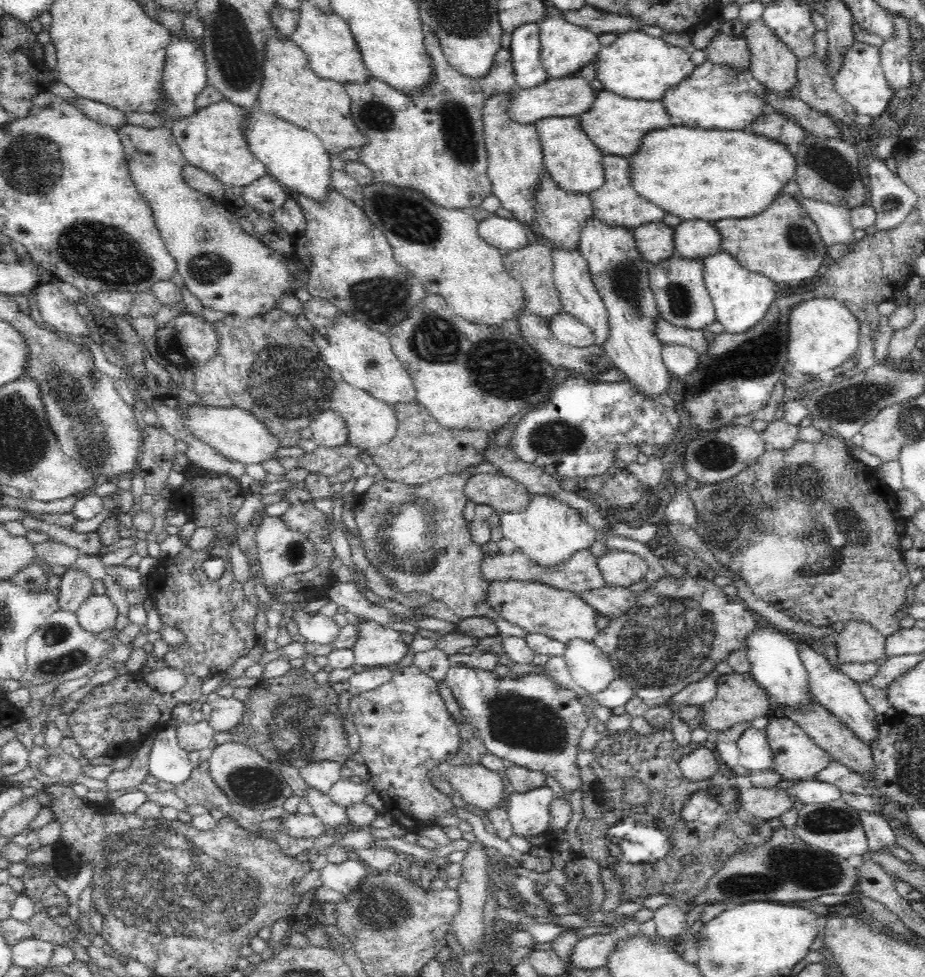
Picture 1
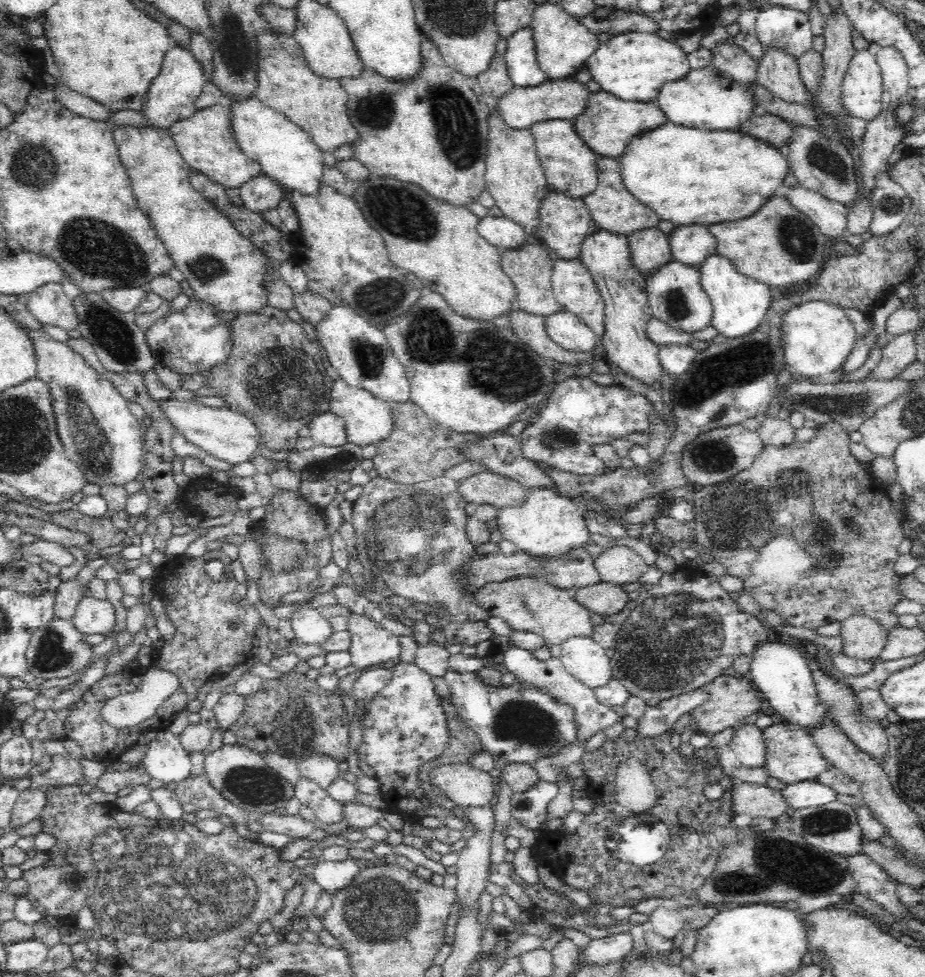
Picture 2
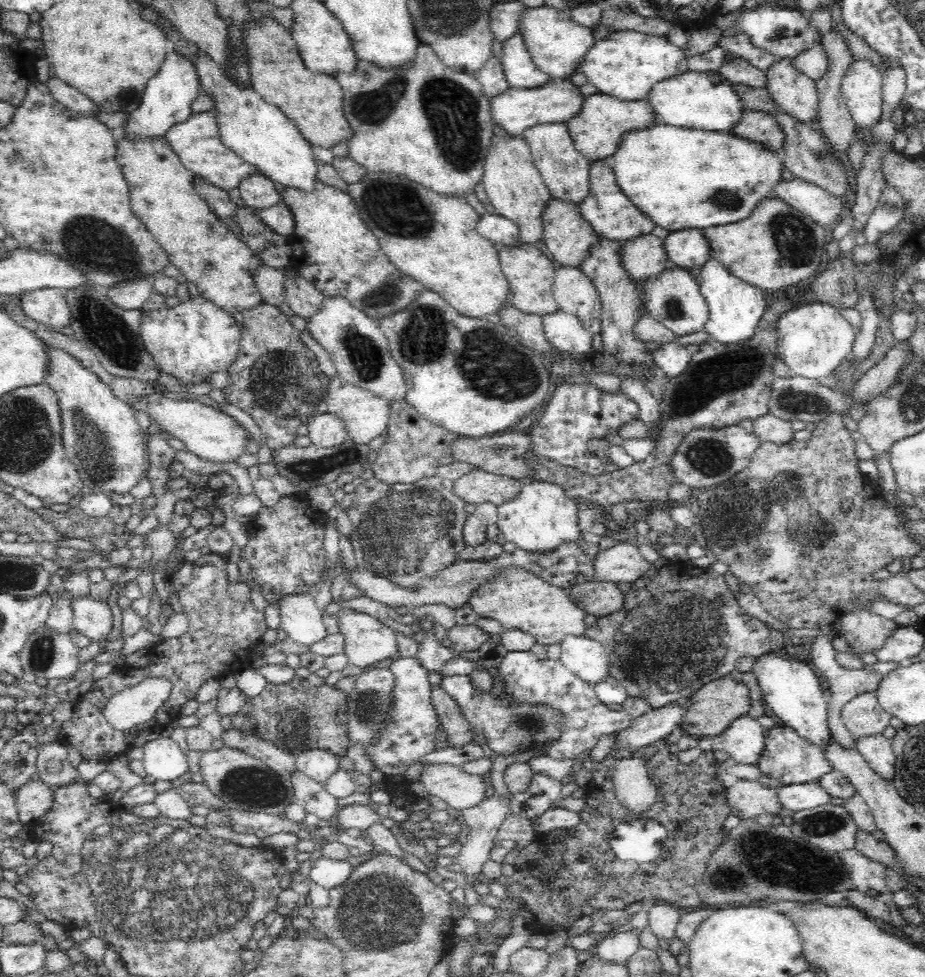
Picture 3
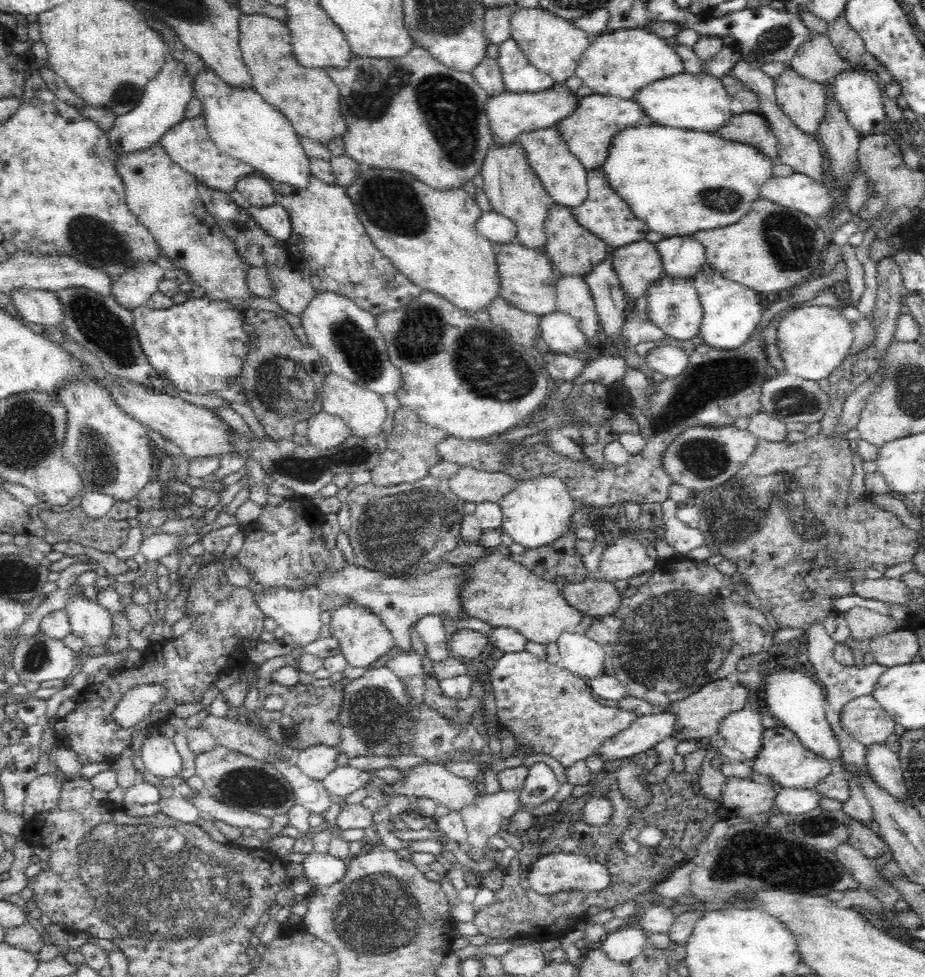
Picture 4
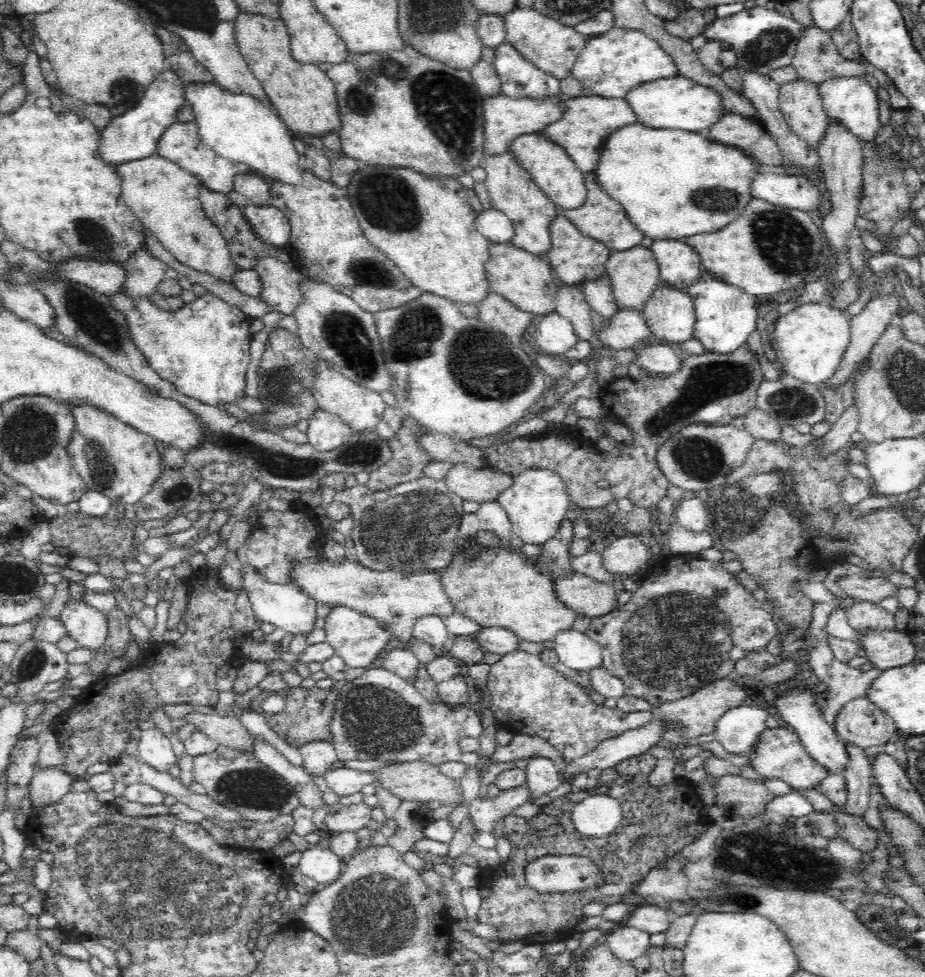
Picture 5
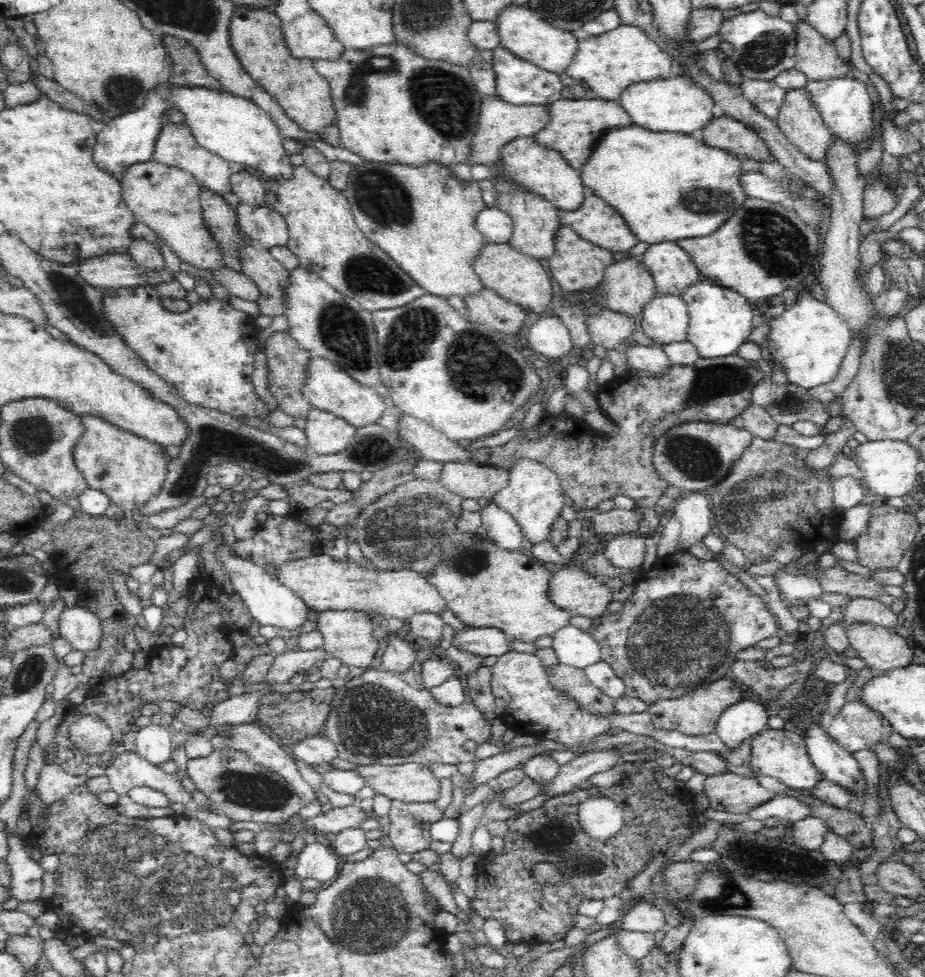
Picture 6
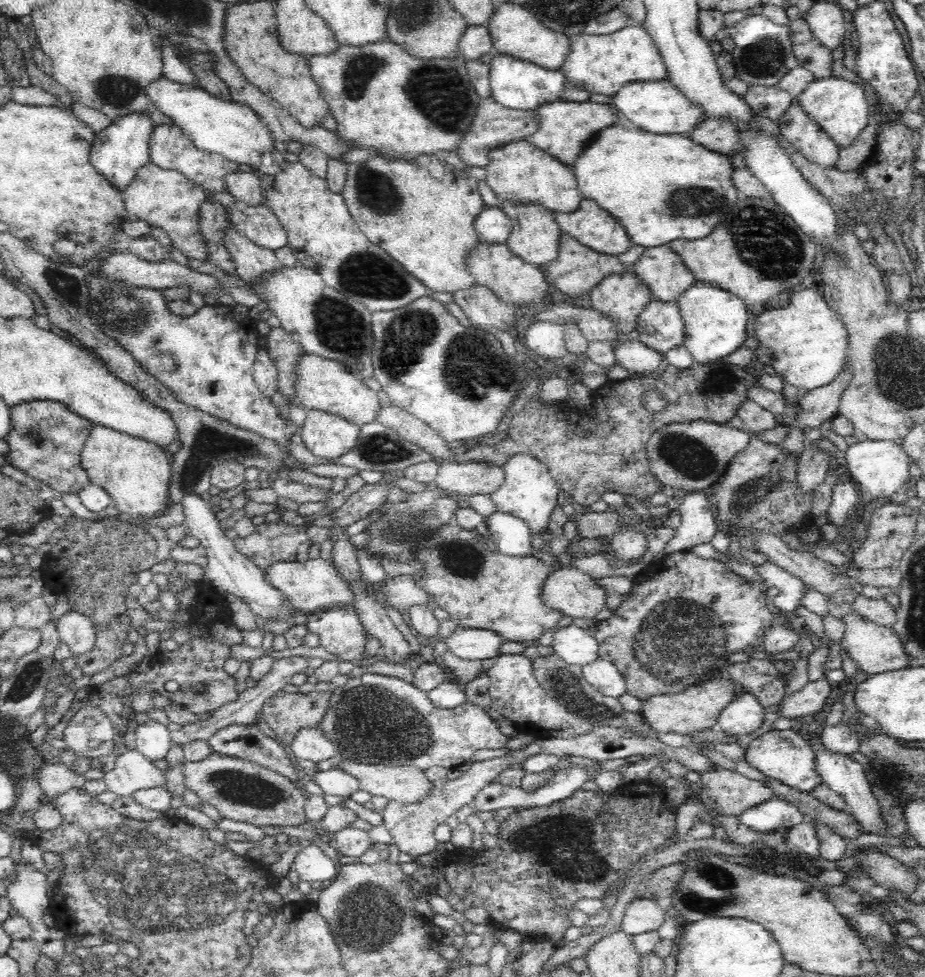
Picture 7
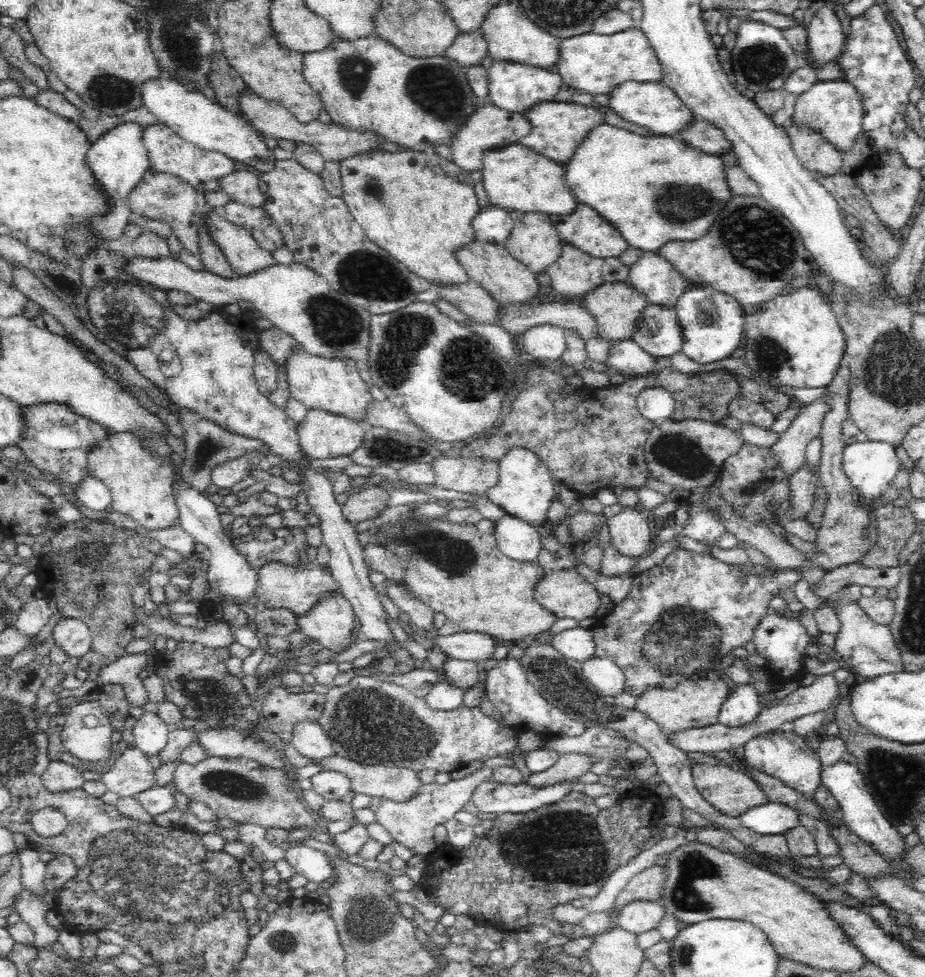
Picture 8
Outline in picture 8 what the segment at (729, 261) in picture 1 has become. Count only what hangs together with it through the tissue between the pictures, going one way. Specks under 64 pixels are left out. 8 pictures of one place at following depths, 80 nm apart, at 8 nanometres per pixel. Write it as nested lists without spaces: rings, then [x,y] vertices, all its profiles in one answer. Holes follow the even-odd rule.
[[[708,283],[692,284],[674,304],[678,323],[682,327],[682,352],[698,362],[705,364],[730,357],[741,344],[742,311],[741,305],[724,292],[715,291]]]

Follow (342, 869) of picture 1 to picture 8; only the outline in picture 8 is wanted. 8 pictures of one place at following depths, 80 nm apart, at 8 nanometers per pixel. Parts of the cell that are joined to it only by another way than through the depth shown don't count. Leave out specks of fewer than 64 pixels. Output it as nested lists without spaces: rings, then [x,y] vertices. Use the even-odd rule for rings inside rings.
[[[296,845],[285,851],[284,859],[296,869],[298,874],[310,882],[333,880],[334,872],[329,858],[323,851],[305,845]]]

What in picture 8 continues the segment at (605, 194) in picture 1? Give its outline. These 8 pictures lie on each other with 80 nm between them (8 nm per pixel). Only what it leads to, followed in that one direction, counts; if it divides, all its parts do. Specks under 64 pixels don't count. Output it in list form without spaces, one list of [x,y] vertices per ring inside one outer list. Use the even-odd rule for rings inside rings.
[[[578,204],[570,215],[550,215],[562,242],[588,255],[605,259],[619,257],[627,248],[626,239],[588,204]]]

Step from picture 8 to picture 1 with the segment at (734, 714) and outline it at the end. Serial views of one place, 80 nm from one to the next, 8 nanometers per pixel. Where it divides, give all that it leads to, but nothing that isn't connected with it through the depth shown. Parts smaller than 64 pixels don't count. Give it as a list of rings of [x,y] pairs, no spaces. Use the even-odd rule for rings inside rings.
[[[747,728],[737,740],[739,764],[749,771],[772,770],[771,748],[766,731]]]

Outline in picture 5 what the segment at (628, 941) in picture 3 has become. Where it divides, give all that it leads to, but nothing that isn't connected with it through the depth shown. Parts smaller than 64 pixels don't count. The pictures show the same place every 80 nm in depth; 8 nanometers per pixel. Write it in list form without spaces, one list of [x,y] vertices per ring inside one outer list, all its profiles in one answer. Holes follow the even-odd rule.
[[[618,925],[613,929],[613,933],[609,935],[607,941],[609,948],[616,956],[622,960],[633,961],[641,954],[644,954],[645,950],[650,946],[650,935],[637,928]]]

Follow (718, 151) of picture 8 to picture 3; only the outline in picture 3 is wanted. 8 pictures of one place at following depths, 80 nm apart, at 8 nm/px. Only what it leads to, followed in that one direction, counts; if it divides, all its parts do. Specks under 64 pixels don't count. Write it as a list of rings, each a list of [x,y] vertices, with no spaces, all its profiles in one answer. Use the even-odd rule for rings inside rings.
[[[744,111],[728,132],[739,139],[760,144],[770,152],[779,153],[783,148],[782,127],[778,126],[771,113]]]

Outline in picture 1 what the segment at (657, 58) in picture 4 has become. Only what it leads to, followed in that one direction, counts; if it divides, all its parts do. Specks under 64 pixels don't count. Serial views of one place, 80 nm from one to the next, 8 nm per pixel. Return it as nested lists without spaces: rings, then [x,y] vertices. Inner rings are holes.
[[[638,30],[617,35],[612,44],[599,48],[591,62],[597,64],[596,78],[607,91],[626,99],[658,101],[668,88],[690,76],[697,67],[690,55],[686,49],[670,44],[662,37]]]

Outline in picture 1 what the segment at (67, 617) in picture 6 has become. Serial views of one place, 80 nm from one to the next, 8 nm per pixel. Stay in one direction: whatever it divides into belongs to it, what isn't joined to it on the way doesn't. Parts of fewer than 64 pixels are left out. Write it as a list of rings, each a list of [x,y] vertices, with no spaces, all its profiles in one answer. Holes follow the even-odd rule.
[[[93,594],[82,602],[75,614],[84,630],[98,635],[114,630],[118,609],[107,595]]]

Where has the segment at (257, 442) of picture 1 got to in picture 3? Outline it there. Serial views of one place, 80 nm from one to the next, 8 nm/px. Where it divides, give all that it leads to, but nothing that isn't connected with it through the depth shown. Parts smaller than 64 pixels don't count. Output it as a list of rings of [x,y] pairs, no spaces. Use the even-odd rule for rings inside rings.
[[[152,392],[152,398],[146,396],[142,402],[135,402],[134,399],[131,404],[136,410],[144,410],[148,416],[152,416],[168,435],[182,440],[188,452],[204,460],[221,464],[232,463],[246,450],[248,430],[234,417],[212,406],[204,406],[198,401],[182,400],[174,395],[154,392]]]

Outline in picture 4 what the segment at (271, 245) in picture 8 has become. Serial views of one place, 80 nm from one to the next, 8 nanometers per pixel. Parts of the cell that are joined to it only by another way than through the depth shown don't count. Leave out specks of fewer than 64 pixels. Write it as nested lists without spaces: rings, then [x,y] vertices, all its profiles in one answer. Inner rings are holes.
[[[276,202],[268,207],[250,206],[246,211],[266,233],[270,233],[270,236],[282,241],[287,241],[291,237],[290,216]]]

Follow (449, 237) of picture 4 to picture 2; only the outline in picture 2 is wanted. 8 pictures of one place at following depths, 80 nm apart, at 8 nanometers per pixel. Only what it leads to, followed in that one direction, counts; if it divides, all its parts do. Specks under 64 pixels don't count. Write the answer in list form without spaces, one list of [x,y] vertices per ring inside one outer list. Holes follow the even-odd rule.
[[[373,175],[359,184],[354,199],[370,227],[384,236],[382,240],[392,262],[402,268],[407,277],[420,280],[425,290],[440,294],[454,312],[472,320],[494,320],[498,316],[508,315],[513,309],[516,289],[502,268],[501,251],[477,233],[480,219],[466,206],[436,200],[414,184],[406,184],[393,177]]]

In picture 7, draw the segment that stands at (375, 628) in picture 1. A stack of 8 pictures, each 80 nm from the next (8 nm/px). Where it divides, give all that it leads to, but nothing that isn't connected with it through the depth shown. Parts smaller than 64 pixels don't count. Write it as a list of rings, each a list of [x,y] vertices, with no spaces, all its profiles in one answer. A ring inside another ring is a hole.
[[[336,604],[311,613],[305,625],[308,632],[320,637],[321,646],[338,658],[363,666],[369,638],[352,604]]]

